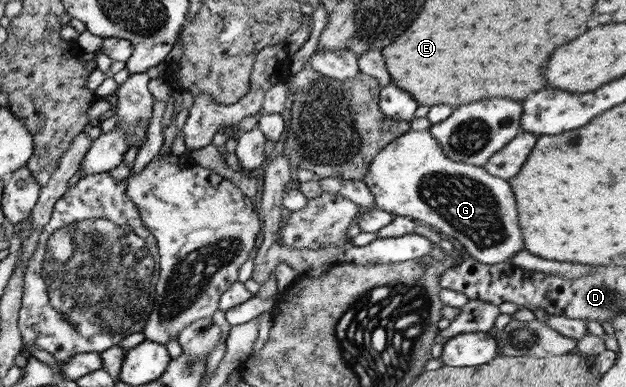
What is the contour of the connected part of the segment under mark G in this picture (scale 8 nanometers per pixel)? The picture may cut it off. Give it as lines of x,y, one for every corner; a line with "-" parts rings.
428,129
410,130
398,136
396,140
392,140
374,156
374,160
369,165
368,175
362,178
362,181
370,187
374,195
374,208
438,228
445,238
456,238
468,250
468,254
482,264
508,263
510,258
525,250
524,238
518,224
516,195
512,191
510,182
493,176
483,167
449,159

